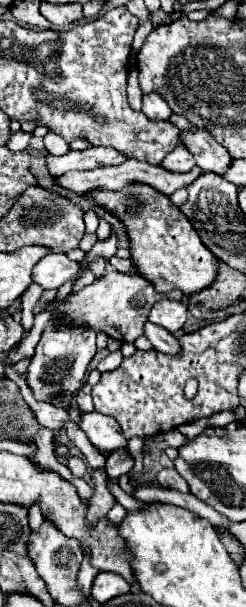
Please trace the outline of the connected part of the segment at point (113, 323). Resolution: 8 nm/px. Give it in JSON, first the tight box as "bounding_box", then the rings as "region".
{"bounding_box":[56,268,182,342],"region":[[[132,268],[130,272],[110,272],[94,284],[82,288],[78,294],[56,302],[56,314],[60,314],[66,324],[92,326],[96,332],[104,330],[110,338],[116,338],[120,342],[134,342],[138,336],[142,336],[142,326],[148,320],[150,308],[162,298],[182,300],[182,292],[172,290],[168,294],[160,294],[156,288],[152,288],[150,280]]]}

